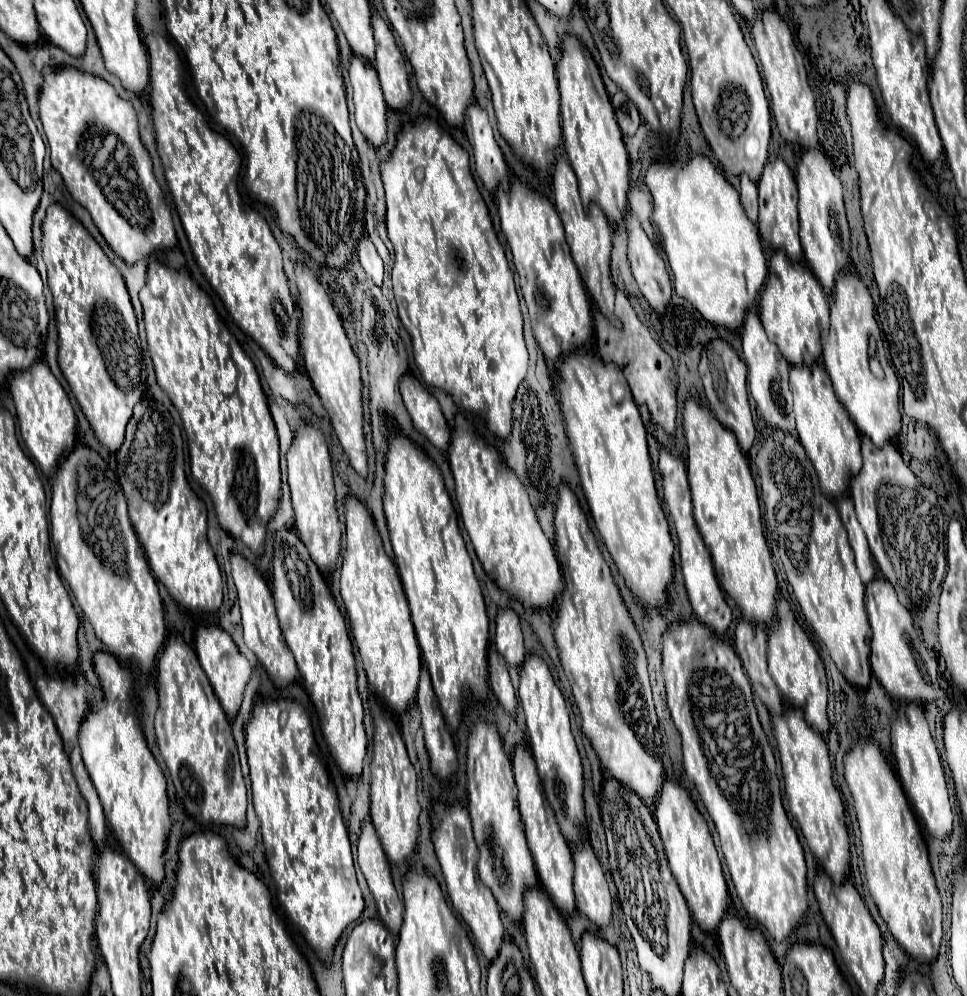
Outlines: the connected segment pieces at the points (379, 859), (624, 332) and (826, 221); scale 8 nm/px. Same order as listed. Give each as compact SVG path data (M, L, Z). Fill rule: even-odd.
M371 821L363 823L361 837L357 843L357 863L375 897L379 919L383 921L383 925L387 925L387 929L393 935L397 935L403 923L403 901L399 899L393 887L389 861L383 855L381 843L377 839L377 833Z
M617 291L615 297L615 315L621 319L623 327L613 327L597 307L593 307L593 319L595 319L595 335L597 335L597 351L603 361L615 363L631 389L631 395L635 403L647 405L651 413L651 421L661 425L669 435L675 435L675 413L677 413L677 375L671 357L661 349L661 345L651 337L649 329L641 319L637 317L635 309L631 307L627 295L623 291Z
M807 149L803 151L799 165L797 165L797 189L799 189L799 237L803 245L803 255L815 273L817 281L821 283L825 293L833 291L835 277L839 273L837 261L837 243L831 235L831 209L843 207L843 189L839 179L831 171L831 163L827 161L821 149Z

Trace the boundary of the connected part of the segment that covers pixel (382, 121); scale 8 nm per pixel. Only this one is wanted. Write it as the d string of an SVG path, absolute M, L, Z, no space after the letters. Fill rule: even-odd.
M353 57L349 79L353 85L355 123L373 147L381 147L387 141L387 103L375 69L365 59Z

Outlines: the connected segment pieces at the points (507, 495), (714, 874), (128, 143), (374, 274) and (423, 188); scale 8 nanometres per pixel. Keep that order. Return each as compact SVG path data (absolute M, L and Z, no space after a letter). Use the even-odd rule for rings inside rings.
M457 417L455 421L447 457L455 477L461 519L485 573L501 591L515 597L523 607L551 607L555 597L563 591L563 577L559 575L555 549L539 527L523 483L507 469L497 449L477 437L463 417Z
M665 781L655 803L655 819L657 829L665 847L665 855L671 867L671 873L687 899L691 915L701 931L711 933L719 927L725 911L729 907L727 885L721 869L721 861L717 857L717 849L713 845L713 837L701 813L697 811L689 791L683 791L677 781Z
M73 67L47 69L39 97L39 117L49 141L51 165L61 173L71 197L81 203L109 247L129 265L147 257L157 249L173 249L177 243L171 211L163 199L163 191L153 175L151 157L139 139L137 115L127 99L121 99L115 89L95 75L87 75Z
M363 237L357 245L357 257L361 261L361 267L365 269L365 273L373 279L375 285L381 285L383 281L383 261L377 255L373 243L369 241L369 237Z
M425 119L421 125L407 125L397 135L391 157L381 165L381 175L387 195L385 223L395 249L391 281L399 319L413 341L415 365L427 385L447 391L457 405L481 416L497 437L505 439L511 433L511 405L529 359L513 273L471 177L469 157L439 123Z

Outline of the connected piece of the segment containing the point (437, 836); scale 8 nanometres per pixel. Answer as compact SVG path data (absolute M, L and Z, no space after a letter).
M459 803L437 805L435 809L431 809L431 815L433 815L433 827L435 827L433 845L435 845L437 859L441 863L445 883L447 883L449 899L451 899L453 907L459 911L459 915L463 917L463 921L469 925L477 947L483 951L483 955L489 961L493 961L499 953L505 931L503 931L503 923L499 917L501 913L499 913L495 897L489 891L489 887L485 887L479 881L479 875L477 875L477 845L473 839L467 807L463 807Z

